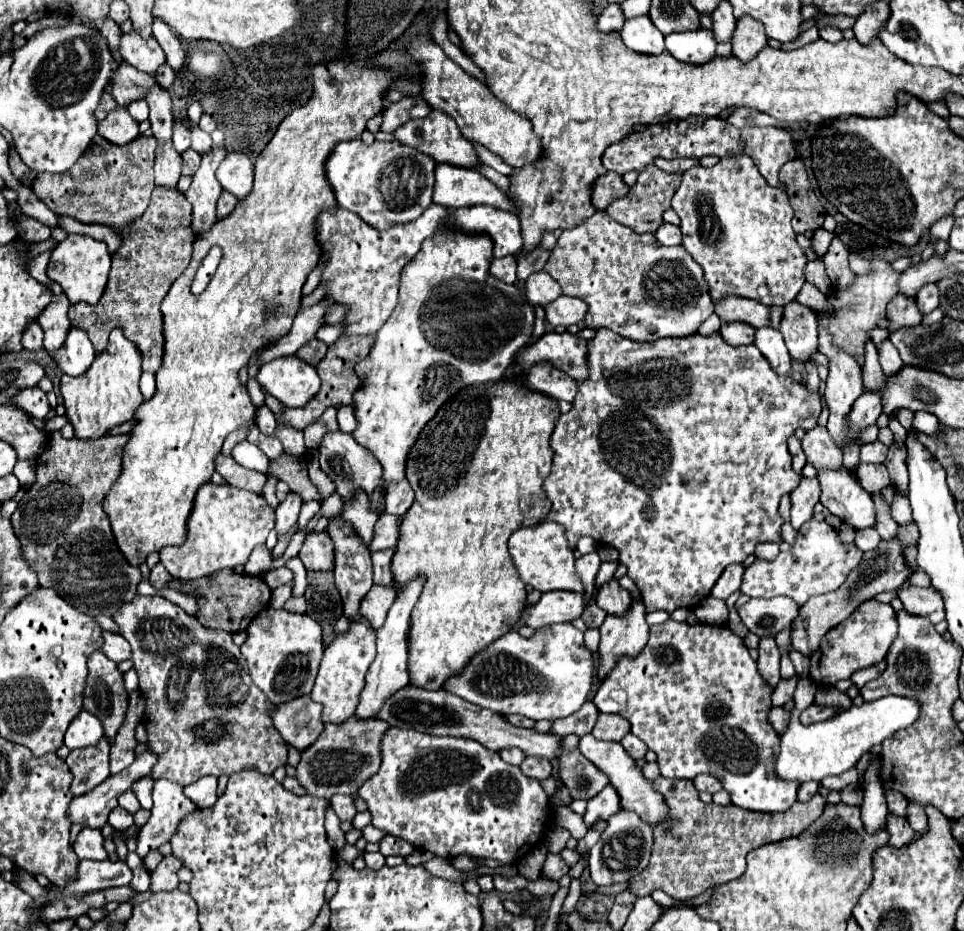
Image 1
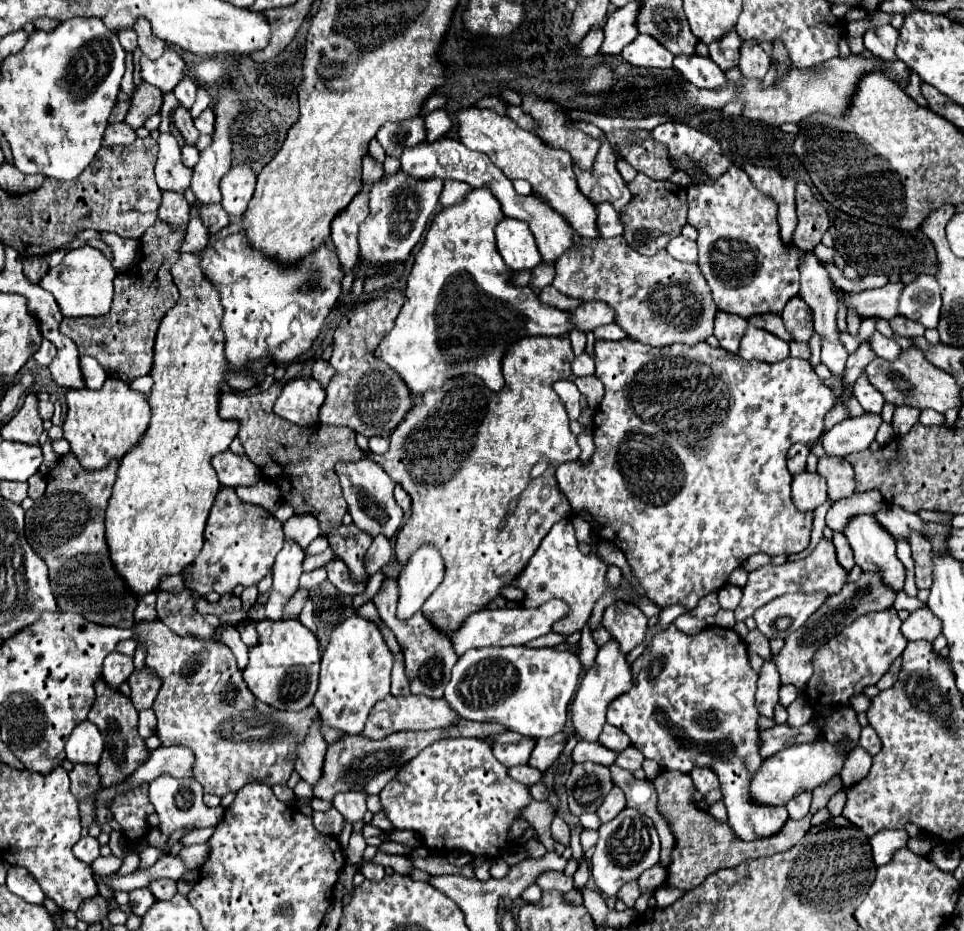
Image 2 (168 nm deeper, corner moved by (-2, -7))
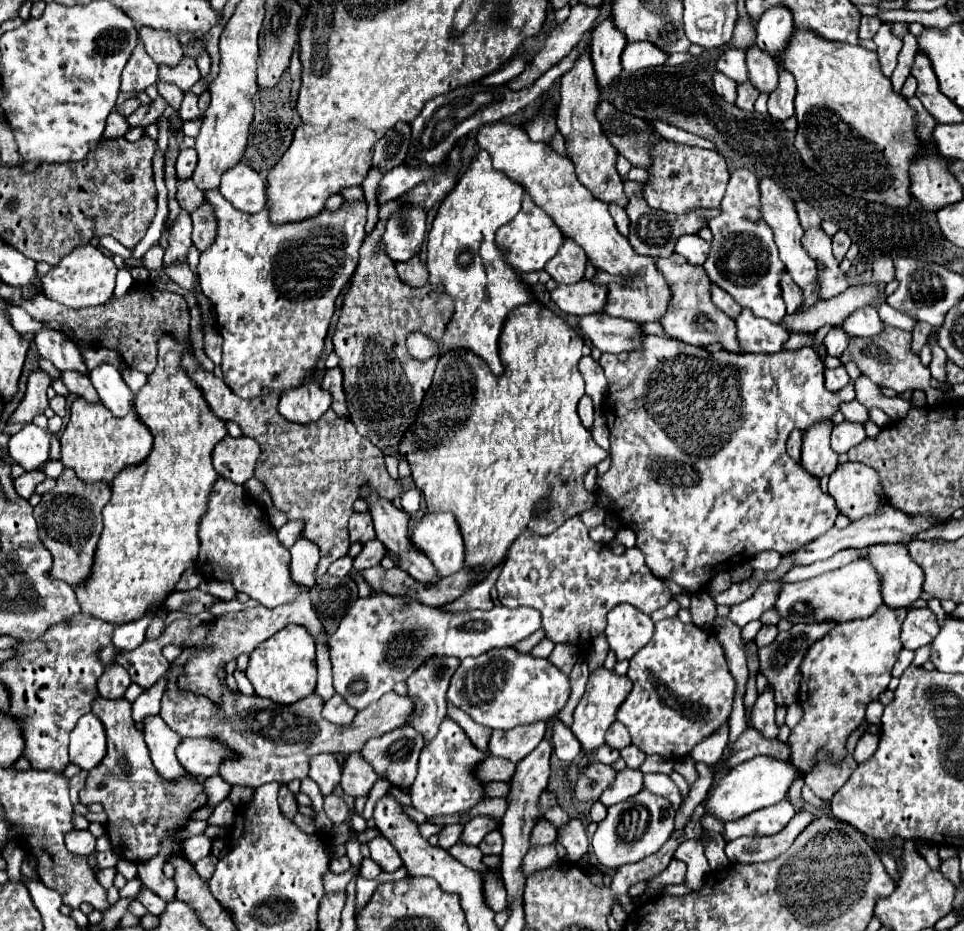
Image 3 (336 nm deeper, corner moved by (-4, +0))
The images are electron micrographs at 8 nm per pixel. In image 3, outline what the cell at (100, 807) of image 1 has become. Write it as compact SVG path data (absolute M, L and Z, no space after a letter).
M203 737L183 739L177 747L179 763L195 777L215 775L219 763L227 759L227 755L231 755L227 747L219 747L219 743L211 743L211 739Z

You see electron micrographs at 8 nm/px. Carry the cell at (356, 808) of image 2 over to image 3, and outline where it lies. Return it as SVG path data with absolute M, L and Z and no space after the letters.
M359 753L347 755L345 769L341 775L341 787L345 795L351 795L355 799L367 797L375 781L377 781L375 771L371 771L371 765Z

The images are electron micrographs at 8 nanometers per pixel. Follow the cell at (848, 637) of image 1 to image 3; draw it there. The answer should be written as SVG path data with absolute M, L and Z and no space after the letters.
M883 603L871 617L841 623L809 647L801 665L803 679L799 689L799 703L805 715L789 735L791 759L803 763L803 773L829 753L833 761L843 759L845 739L865 723L865 707L875 701L891 681L891 669L903 649L899 635L905 613L907 609L893 609Z

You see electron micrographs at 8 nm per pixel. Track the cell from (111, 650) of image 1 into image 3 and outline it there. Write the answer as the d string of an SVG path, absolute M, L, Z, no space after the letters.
M111 663L111 667L109 665L105 667L105 673L99 679L97 687L99 687L99 693L103 697L119 699L119 697L123 697L125 689L129 687L129 683L131 683L131 679L129 679L127 671L119 663Z

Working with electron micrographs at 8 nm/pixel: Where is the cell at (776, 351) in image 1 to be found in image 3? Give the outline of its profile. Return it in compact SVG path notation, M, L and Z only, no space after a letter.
M743 309L737 317L737 341L741 353L777 353L789 341L789 333L781 325L759 319Z

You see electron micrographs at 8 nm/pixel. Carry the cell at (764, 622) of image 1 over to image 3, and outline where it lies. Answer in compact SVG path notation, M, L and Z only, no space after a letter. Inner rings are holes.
M857 559L841 569L823 573L819 577L787 583L775 601L775 609L783 619L791 619L793 623L795 619L799 619L799 615L801 615L799 621L807 623L835 619L837 623L843 623L849 619L869 617L871 613L875 613L875 607L879 607L879 603L883 603L883 597L879 595L879 577L875 575L875 569L871 567L869 561ZM793 613L797 613L797 617L793 617Z

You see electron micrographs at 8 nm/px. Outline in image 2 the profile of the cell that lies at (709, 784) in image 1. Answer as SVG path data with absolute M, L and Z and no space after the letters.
M703 766L703 768L693 768L693 770L689 772L689 776L693 778L693 784L695 784L695 788L697 788L701 794L707 794L709 790L719 788L717 774L713 774L713 770L705 770L705 766Z

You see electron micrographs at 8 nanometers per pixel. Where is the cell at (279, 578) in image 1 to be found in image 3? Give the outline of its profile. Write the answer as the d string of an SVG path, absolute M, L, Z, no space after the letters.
M341 557L341 559L337 559L337 561L333 561L331 565L329 565L329 575L339 575L339 577L345 577L347 575L347 571L351 569L351 565L353 565L353 559L351 557Z

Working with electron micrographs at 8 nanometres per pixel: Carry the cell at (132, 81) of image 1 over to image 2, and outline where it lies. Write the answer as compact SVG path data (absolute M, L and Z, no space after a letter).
M141 84L131 100L131 108L129 108L125 122L137 130L139 126L145 124L149 116L161 110L161 104L163 104L163 92L149 84Z

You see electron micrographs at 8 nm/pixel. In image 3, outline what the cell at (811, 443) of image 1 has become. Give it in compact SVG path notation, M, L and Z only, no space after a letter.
M857 461L837 465L837 471L829 477L829 495L835 499L837 509L851 521L875 513L885 501L875 471Z

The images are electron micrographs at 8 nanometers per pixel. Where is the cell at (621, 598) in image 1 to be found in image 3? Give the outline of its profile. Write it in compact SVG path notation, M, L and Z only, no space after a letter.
M617 605L607 613L605 635L617 661L631 659L653 635L653 621L633 605Z

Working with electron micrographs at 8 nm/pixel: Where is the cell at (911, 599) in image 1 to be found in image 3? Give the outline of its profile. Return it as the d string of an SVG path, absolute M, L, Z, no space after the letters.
M929 607L907 611L901 631L901 641L905 649L915 651L923 645L929 645L937 633L939 633L939 621Z

